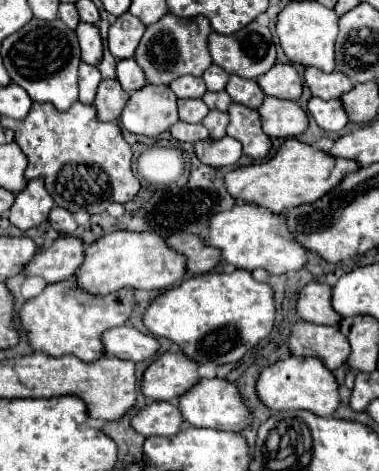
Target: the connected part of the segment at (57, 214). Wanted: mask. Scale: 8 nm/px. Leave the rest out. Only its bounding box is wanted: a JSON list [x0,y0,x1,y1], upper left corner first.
[48,206,76,234]

